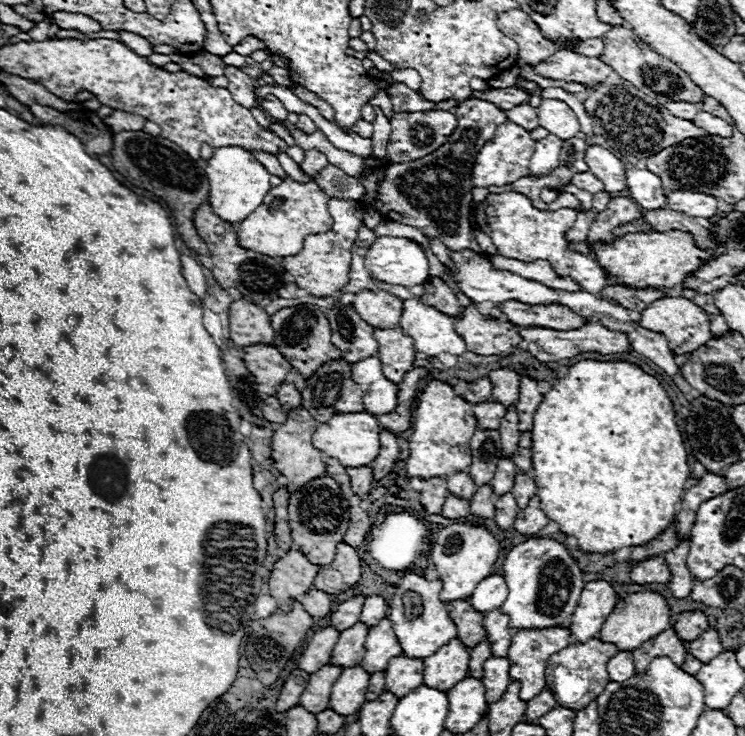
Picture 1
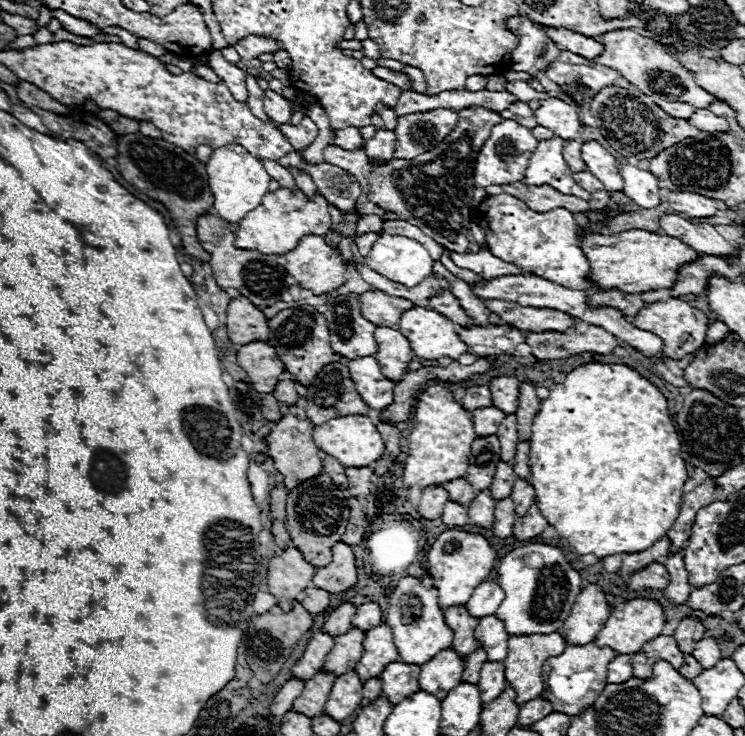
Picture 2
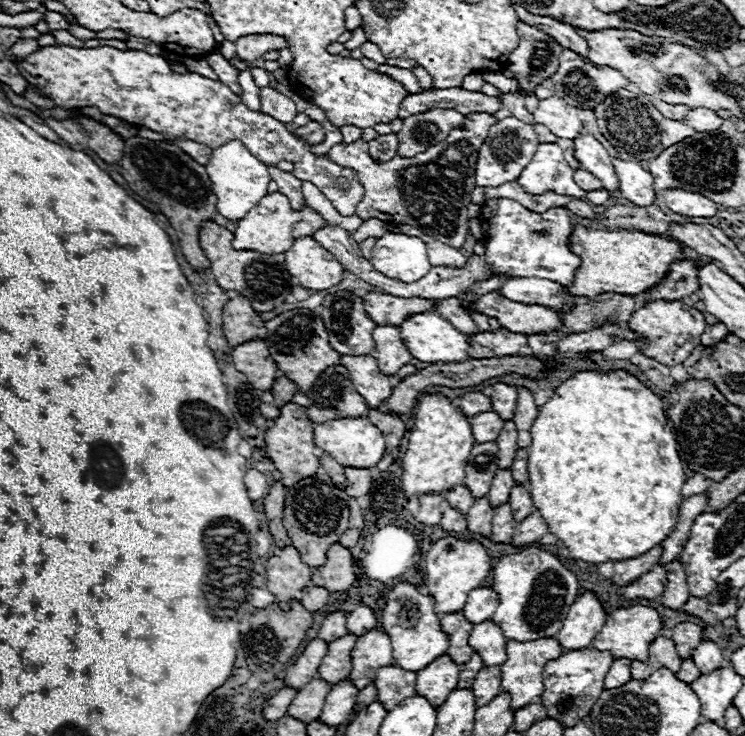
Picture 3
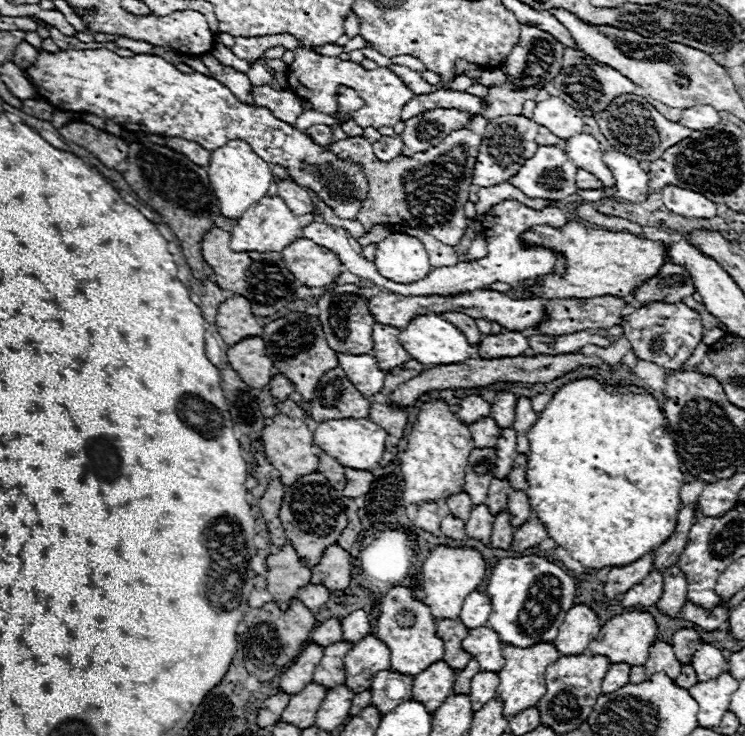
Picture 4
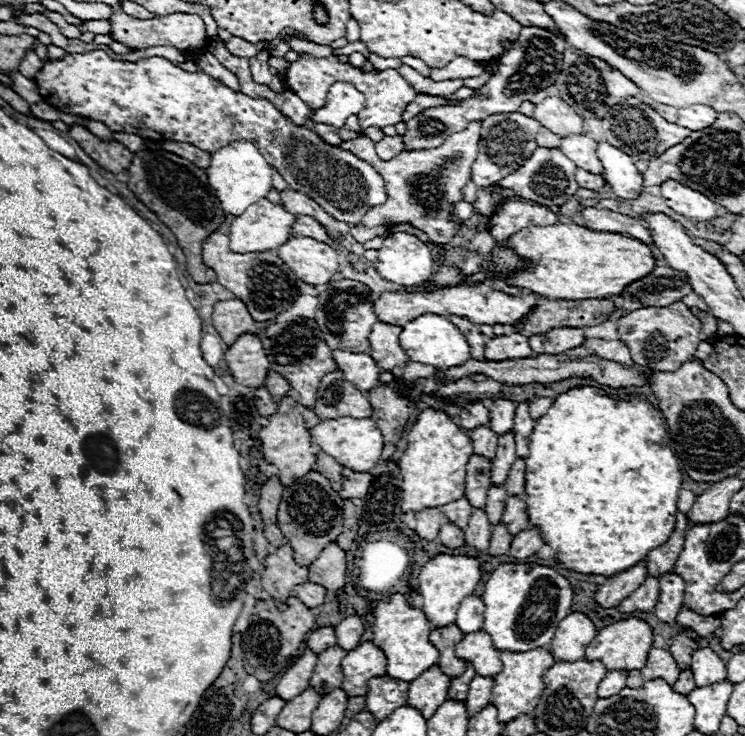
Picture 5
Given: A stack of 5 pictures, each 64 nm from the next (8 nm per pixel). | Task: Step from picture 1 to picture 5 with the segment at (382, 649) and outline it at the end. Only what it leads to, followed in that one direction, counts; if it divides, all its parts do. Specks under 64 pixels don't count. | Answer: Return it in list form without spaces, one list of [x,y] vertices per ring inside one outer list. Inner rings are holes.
[[[370,640],[358,644],[342,660],[342,672],[344,672],[342,690],[348,696],[366,694],[368,680],[374,676],[382,676],[386,672],[386,666],[388,666],[386,656],[378,646],[374,646]]]

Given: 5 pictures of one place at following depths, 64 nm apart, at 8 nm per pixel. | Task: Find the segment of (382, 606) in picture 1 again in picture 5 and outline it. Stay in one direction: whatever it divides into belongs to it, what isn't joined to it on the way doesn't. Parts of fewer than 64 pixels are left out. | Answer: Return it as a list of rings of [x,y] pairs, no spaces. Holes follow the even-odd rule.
[[[348,616],[336,626],[336,636],[338,636],[338,646],[344,650],[352,650],[360,644],[364,636],[364,622],[360,616]]]

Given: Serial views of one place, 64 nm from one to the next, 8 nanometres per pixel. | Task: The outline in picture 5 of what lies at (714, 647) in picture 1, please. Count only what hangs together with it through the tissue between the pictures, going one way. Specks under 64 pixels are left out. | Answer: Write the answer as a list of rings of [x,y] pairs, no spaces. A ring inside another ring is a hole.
[[[702,648],[702,650],[696,650],[692,654],[690,670],[694,672],[694,680],[696,680],[698,688],[706,686],[706,684],[716,684],[716,682],[726,678],[726,666],[724,666],[724,662],[710,648]]]

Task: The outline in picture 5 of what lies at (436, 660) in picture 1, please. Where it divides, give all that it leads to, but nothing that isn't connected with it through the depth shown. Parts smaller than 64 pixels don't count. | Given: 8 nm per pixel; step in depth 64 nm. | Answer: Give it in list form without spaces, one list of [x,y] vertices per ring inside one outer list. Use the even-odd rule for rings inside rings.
[[[436,664],[434,668],[428,668],[426,672],[422,672],[422,676],[418,676],[416,680],[410,682],[410,690],[408,690],[408,704],[418,708],[424,718],[430,718],[436,708],[448,700],[448,688],[450,688],[452,678],[446,676]]]

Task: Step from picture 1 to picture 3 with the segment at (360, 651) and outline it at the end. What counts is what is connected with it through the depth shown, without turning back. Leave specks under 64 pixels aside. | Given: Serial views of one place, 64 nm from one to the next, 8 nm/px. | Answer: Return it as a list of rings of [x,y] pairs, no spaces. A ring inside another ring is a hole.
[[[346,634],[346,636],[330,642],[328,654],[318,668],[318,676],[322,676],[330,684],[344,680],[352,668],[350,656],[352,656],[352,650],[356,648],[356,642],[358,642],[358,636],[354,636],[354,634]]]

